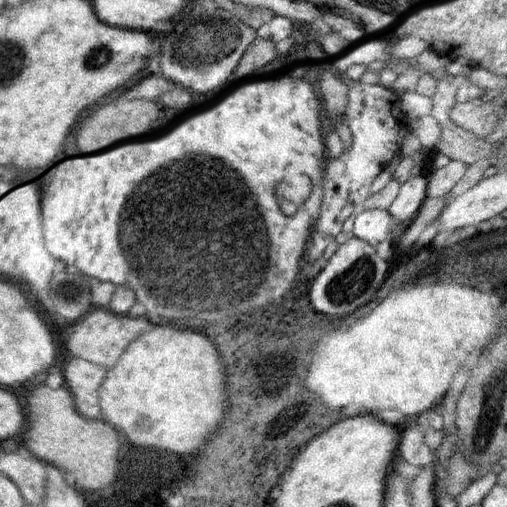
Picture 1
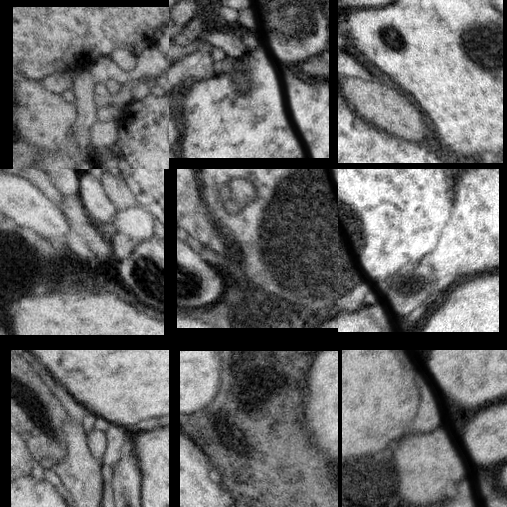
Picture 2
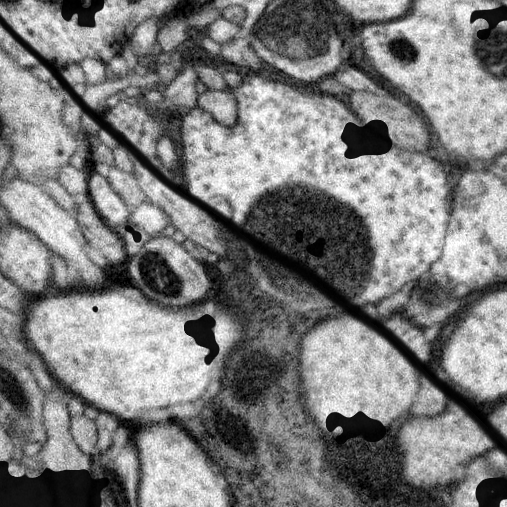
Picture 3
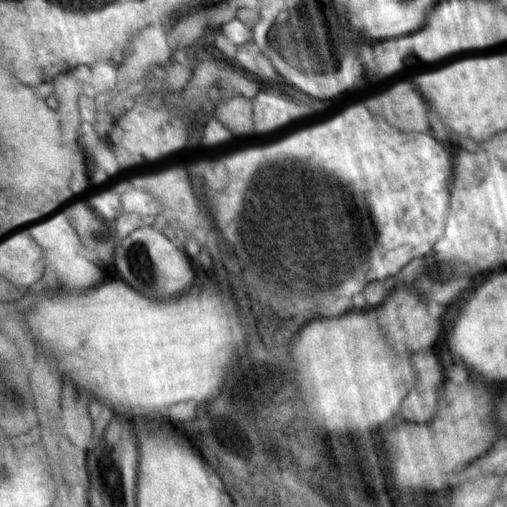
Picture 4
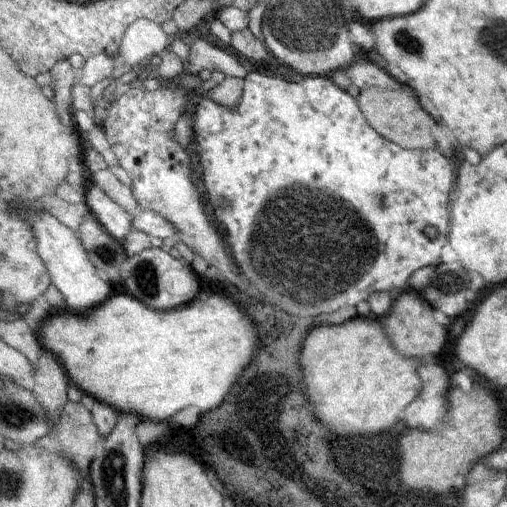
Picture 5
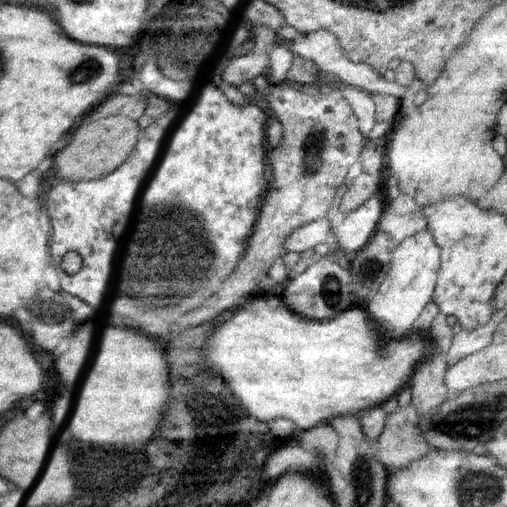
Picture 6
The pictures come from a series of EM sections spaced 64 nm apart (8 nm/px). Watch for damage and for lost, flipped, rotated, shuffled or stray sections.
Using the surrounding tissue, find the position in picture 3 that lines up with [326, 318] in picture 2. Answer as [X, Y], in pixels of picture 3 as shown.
[312, 323]

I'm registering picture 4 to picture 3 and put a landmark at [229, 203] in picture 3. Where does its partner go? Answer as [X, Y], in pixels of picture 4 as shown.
[228, 167]

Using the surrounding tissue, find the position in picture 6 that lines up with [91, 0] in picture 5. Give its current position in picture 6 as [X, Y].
[370, 7]

